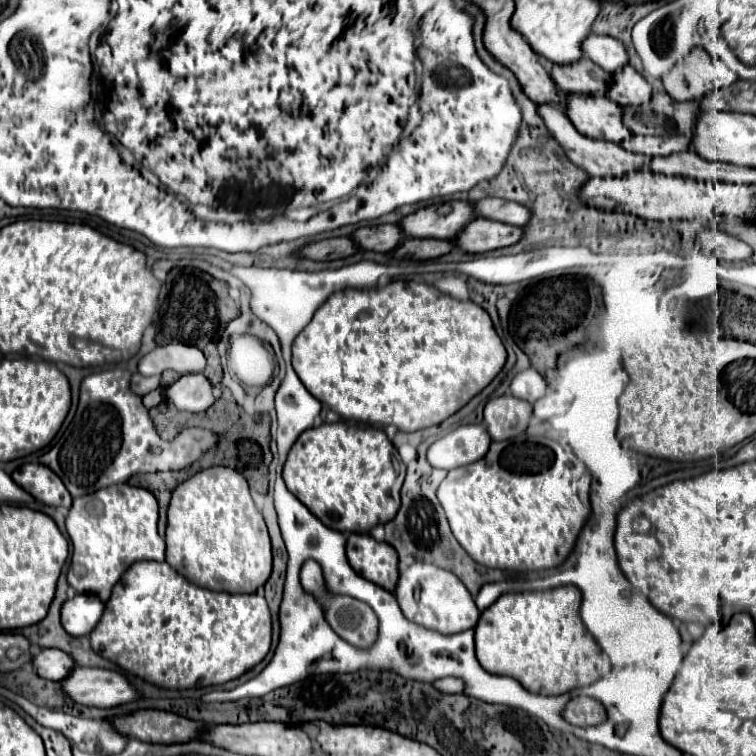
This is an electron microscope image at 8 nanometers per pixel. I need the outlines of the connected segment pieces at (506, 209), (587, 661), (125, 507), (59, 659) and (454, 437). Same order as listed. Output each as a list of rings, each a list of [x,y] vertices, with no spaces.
[[[486,197],[474,203],[476,209],[480,209],[480,217],[496,219],[500,223],[524,227],[532,219],[532,211],[520,203],[506,201],[506,199],[496,199],[496,197]]]
[[[556,587],[546,591],[524,591],[524,593],[504,593],[492,603],[478,619],[476,631],[476,659],[480,665],[494,675],[508,675],[522,683],[530,693],[540,695],[560,695],[572,687],[590,685],[600,679],[608,669],[608,657],[600,645],[590,637],[580,619],[582,593],[576,587]]]
[[[126,483],[76,497],[66,517],[66,529],[74,547],[68,583],[78,593],[96,593],[102,601],[108,601],[112,587],[132,563],[142,559],[165,561],[165,539],[156,529],[158,510],[150,491]]]
[[[42,649],[32,659],[32,665],[40,677],[48,677],[50,681],[64,681],[74,671],[76,661],[60,649]]]
[[[460,425],[430,445],[428,463],[446,471],[470,465],[488,453],[490,443],[484,425]]]

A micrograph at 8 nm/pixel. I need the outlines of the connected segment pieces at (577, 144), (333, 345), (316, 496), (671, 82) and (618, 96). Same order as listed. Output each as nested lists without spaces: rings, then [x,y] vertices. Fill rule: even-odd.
[[[540,105],[538,109],[544,117],[544,123],[548,125],[548,131],[554,133],[554,137],[562,143],[570,161],[576,163],[578,167],[582,167],[584,171],[588,171],[590,175],[594,175],[594,177],[622,177],[626,173],[642,171],[648,167],[648,163],[650,163],[648,155],[626,151],[620,145],[608,145],[608,141],[592,141],[590,137],[580,135],[576,131],[576,127],[572,125],[572,121],[566,117],[566,113],[560,113],[560,109],[544,109],[544,105]]]
[[[392,281],[386,287],[380,289],[340,289],[332,293],[324,305],[314,313],[312,321],[300,331],[300,335],[294,339],[292,345],[292,365],[298,373],[304,387],[322,403],[326,403],[330,409],[334,409],[344,419],[356,419],[364,423],[380,423],[380,425],[394,425],[400,431],[418,431],[424,427],[432,427],[454,415],[458,409],[462,409],[474,395],[478,395],[504,367],[506,363],[506,349],[500,341],[500,337],[494,331],[490,315],[472,301],[460,301],[454,299],[442,291],[438,291],[434,285],[428,283],[414,283],[414,281]]]
[[[338,421],[322,423],[298,437],[284,465],[284,481],[290,493],[330,529],[342,533],[368,533],[372,527],[394,519],[398,513],[406,469],[382,429]],[[394,468],[399,468],[397,478]]]
[[[704,47],[692,49],[684,63],[676,65],[668,77],[664,77],[666,93],[676,101],[698,101],[716,89],[730,87],[738,81],[738,75],[722,67],[722,75],[716,71],[712,57]]]
[[[628,67],[628,69],[624,69],[624,73],[616,73],[616,75],[614,75],[614,83],[608,83],[608,86],[610,84],[615,84],[615,83],[616,83],[616,85],[612,85],[612,93],[608,93],[608,97],[610,97],[610,101],[616,101],[616,103],[618,103],[618,105],[644,105],[644,103],[648,103],[648,101],[650,101],[650,99],[652,99],[652,93],[654,93],[654,89],[652,89],[652,85],[650,85],[650,83],[648,83],[648,81],[646,81],[646,77],[644,77],[644,75],[642,75],[642,73],[638,73],[638,71],[636,71],[636,69],[634,69],[634,67]]]

